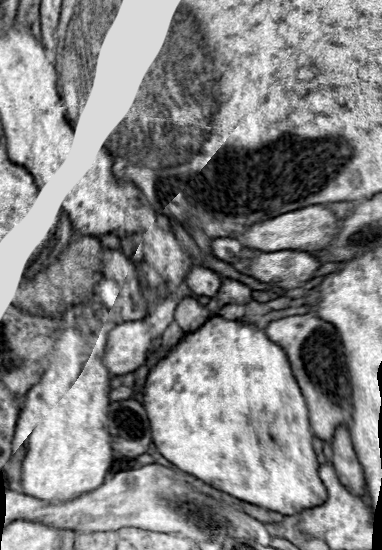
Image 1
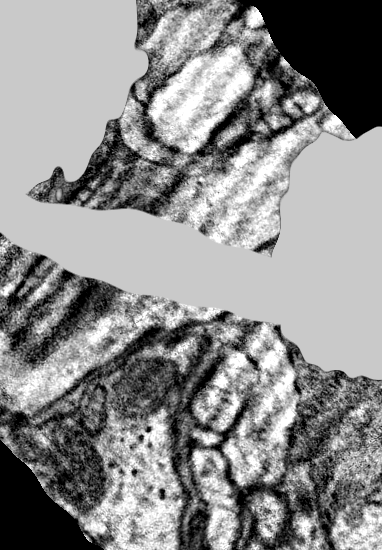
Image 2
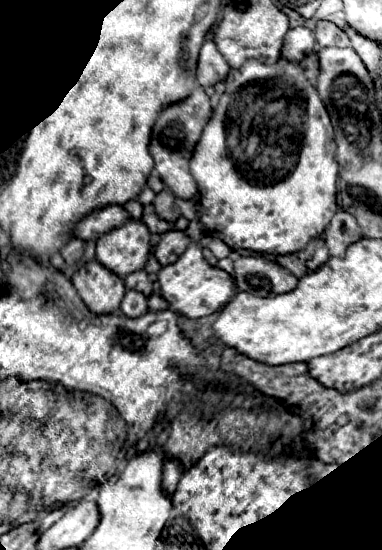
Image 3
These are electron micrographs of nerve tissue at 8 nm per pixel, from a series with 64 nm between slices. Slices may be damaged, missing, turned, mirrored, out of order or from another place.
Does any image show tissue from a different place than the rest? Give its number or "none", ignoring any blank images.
2

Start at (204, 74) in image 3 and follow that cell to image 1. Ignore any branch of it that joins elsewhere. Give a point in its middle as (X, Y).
(348, 471)

